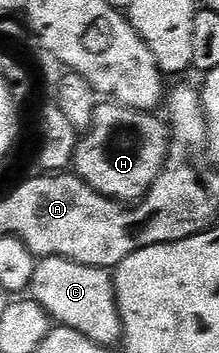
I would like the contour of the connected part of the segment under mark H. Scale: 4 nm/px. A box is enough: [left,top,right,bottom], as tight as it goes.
[72,100,170,204]

